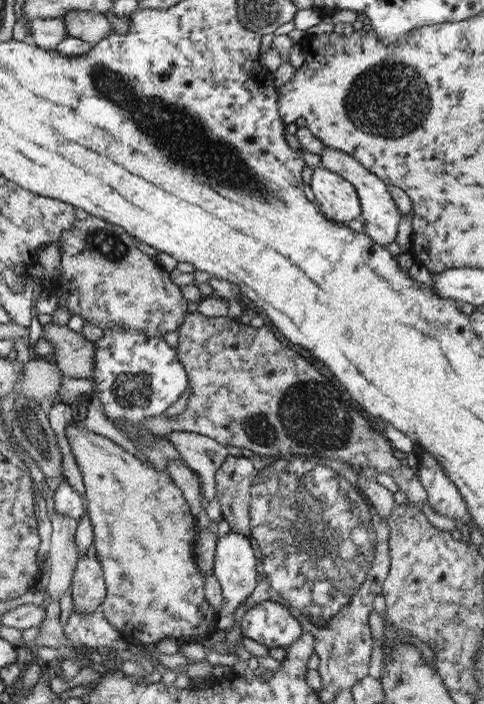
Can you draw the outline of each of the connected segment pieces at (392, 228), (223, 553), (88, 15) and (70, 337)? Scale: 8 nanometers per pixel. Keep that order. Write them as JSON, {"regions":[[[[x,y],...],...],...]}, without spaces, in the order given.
{"regions":[[[[325,147],[319,154],[319,161],[319,166],[340,175],[355,189],[363,226],[362,233],[377,244],[386,245],[389,242],[393,242],[401,215],[399,215],[399,211],[397,211],[397,207],[395,207],[395,203],[393,203],[393,199],[389,195],[388,186],[377,176],[368,172],[357,160],[347,156],[346,153]]],[[[226,533],[222,536],[216,537],[214,546],[214,557],[212,572],[215,574],[216,579],[221,586],[221,596],[223,604],[216,612],[217,625],[216,629],[227,632],[234,624],[234,610],[238,605],[243,604],[244,600],[251,594],[255,586],[255,556],[249,541],[242,534]]],[[[69,11],[63,16],[66,34],[93,45],[109,34],[111,25],[103,13],[89,11]]],[[[48,323],[41,326],[41,339],[46,340],[52,344],[51,360],[58,367],[58,369],[65,376],[71,378],[85,378],[92,373],[93,366],[93,341],[85,340],[80,333],[71,331],[67,325],[58,325],[55,323]]]]}

